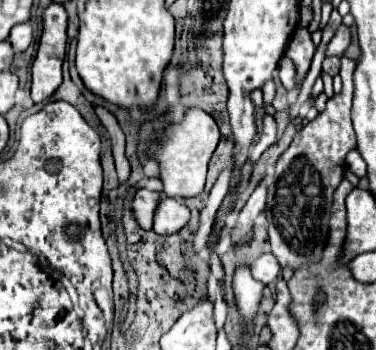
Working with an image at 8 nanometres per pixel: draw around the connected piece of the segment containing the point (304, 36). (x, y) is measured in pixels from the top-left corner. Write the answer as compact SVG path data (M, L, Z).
M297 29L291 35L289 45L285 49L285 55L295 63L297 85L301 85L301 81L305 79L309 65L311 65L311 59L313 59L313 53L315 53L315 45L311 41L311 33L307 29Z

